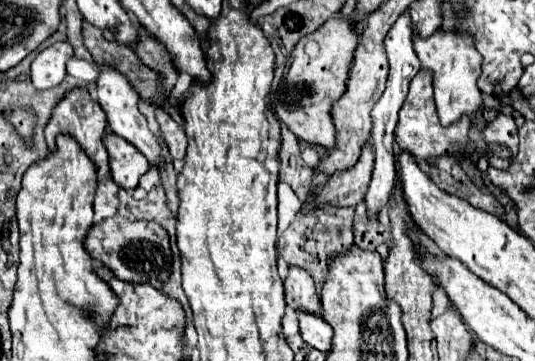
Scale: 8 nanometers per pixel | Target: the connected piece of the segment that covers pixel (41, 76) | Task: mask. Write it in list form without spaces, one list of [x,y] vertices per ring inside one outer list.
[[[56,42],[44,48],[32,62],[32,84],[36,90],[48,90],[58,86],[66,76],[66,62],[72,58],[74,50],[68,42]]]

